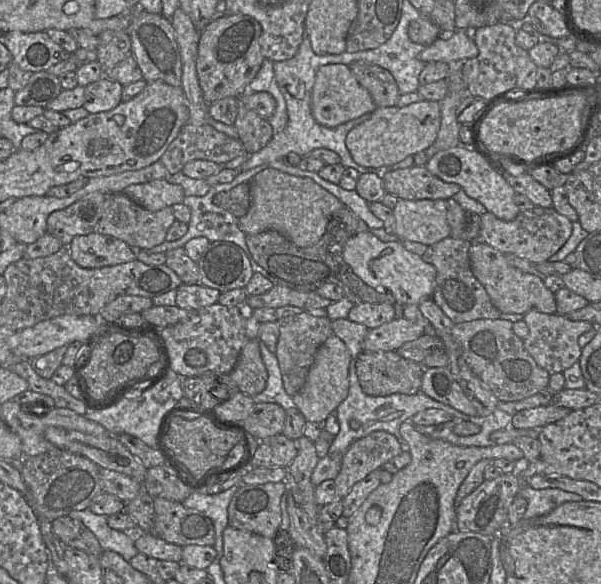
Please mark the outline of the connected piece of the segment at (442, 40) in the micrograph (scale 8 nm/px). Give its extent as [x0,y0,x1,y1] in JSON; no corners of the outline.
[419,30,478,63]

